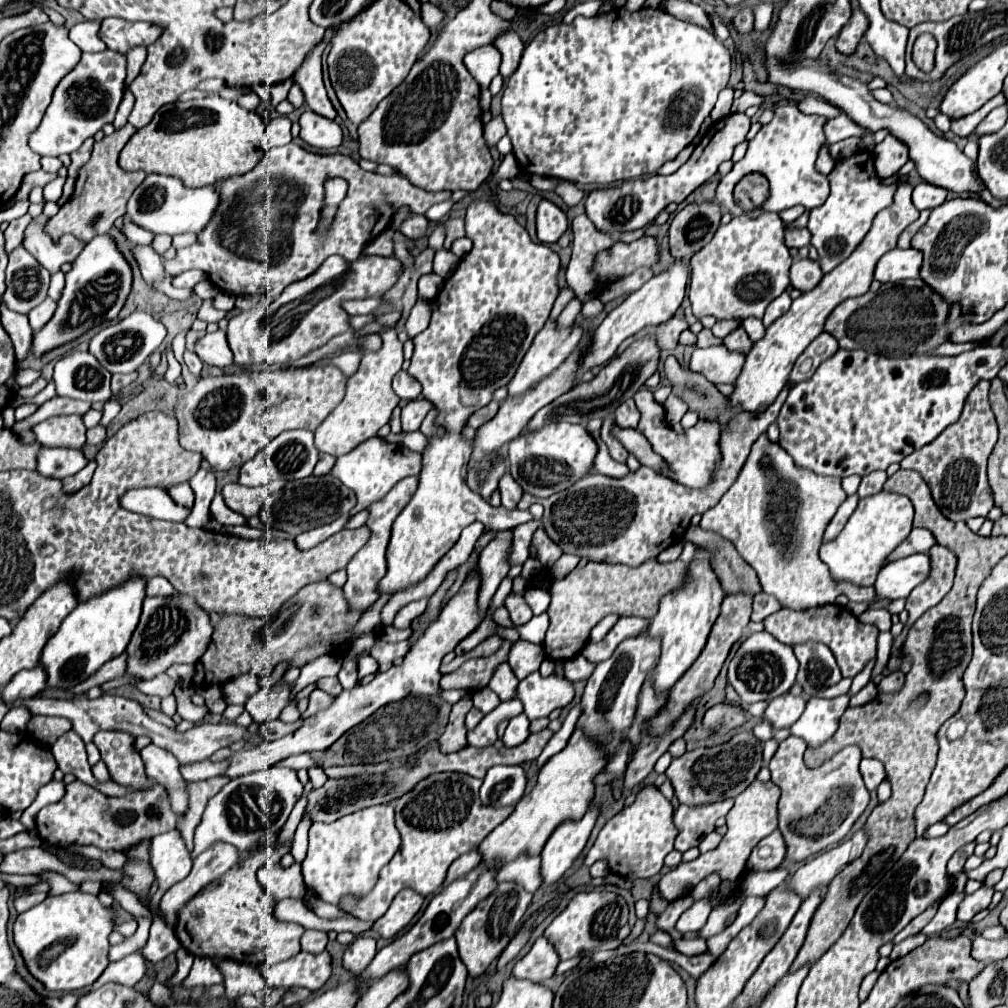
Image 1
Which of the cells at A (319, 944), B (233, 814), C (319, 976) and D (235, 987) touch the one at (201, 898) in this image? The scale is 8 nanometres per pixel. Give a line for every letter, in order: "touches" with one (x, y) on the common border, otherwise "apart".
A: touches (299, 940)
B: touches (259, 840)
C: touches (277, 962)
D: touches (240, 962)

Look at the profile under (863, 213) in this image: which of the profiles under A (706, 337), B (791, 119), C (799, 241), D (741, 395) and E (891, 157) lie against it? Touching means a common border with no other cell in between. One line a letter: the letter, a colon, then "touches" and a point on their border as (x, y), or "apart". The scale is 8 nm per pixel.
A: apart
B: touches (826, 197)
C: touches (810, 235)
D: touches (867, 232)
E: touches (874, 167)

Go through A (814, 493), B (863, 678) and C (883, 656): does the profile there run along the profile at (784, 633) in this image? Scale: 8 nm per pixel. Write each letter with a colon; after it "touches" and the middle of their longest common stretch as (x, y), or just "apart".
A: touches (807, 608)
B: touches (864, 667)
C: touches (876, 644)

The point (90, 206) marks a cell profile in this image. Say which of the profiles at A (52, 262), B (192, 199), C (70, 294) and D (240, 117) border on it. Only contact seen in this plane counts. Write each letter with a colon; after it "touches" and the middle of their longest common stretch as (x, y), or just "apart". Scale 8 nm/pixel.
A: touches (62, 235)
B: touches (132, 192)
C: touches (95, 236)
D: touches (119, 154)

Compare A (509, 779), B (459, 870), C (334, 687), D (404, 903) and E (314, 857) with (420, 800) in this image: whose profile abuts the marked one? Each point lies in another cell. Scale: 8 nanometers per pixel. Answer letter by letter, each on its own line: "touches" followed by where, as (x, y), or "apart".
A: touches (479, 794)
B: touches (452, 863)
C: apart
D: touches (394, 897)
E: touches (384, 865)

